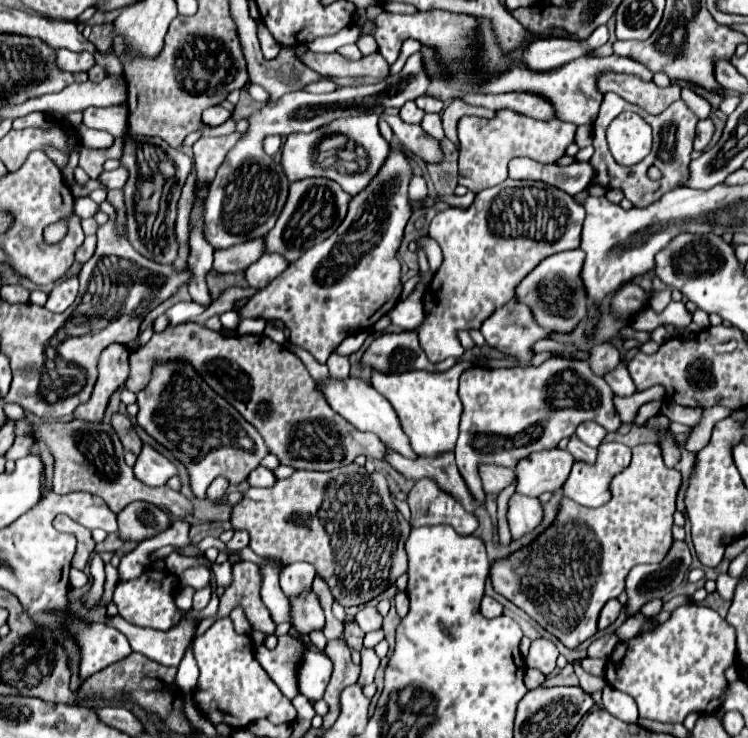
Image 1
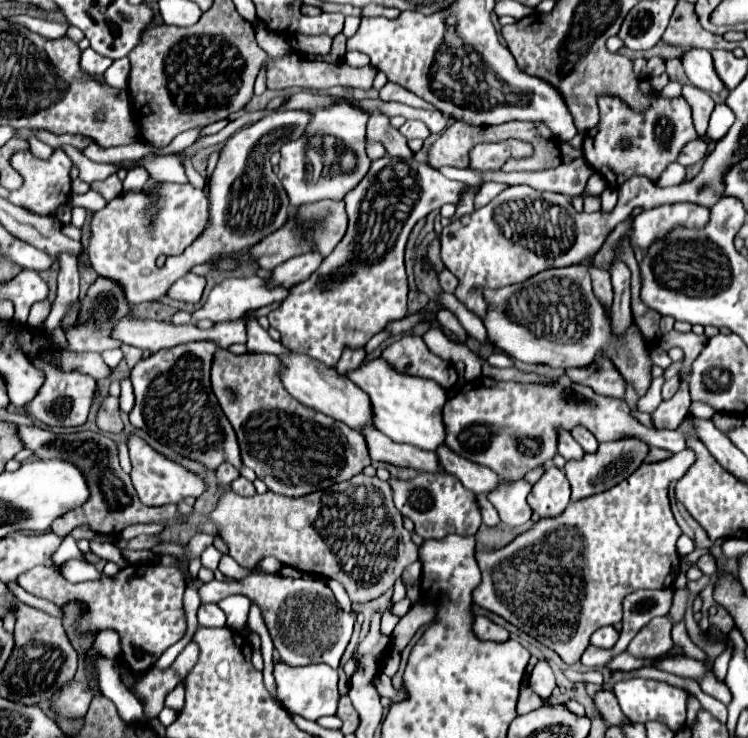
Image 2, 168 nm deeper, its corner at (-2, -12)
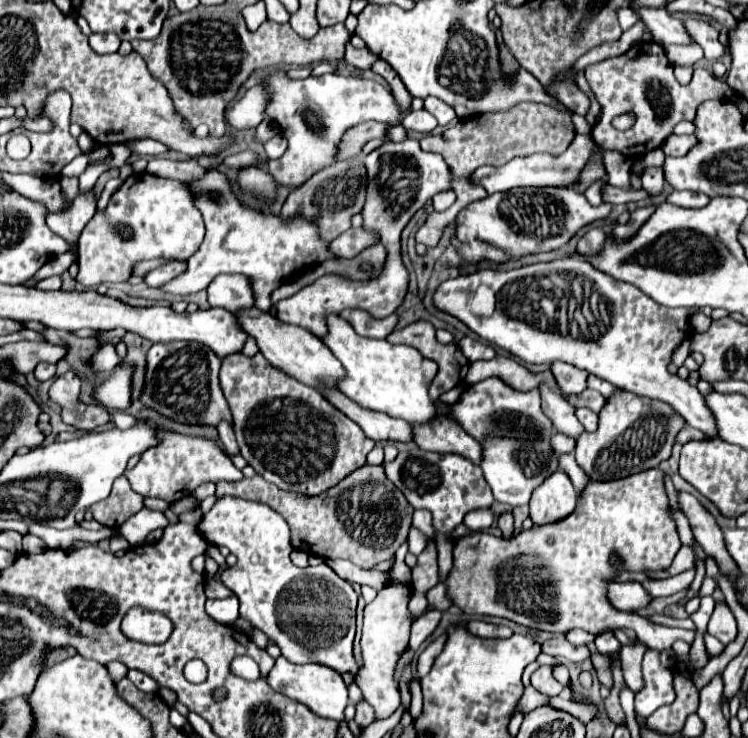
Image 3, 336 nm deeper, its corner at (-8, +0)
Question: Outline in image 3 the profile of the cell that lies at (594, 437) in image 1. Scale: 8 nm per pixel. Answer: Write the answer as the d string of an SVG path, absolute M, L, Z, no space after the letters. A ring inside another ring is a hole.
M578 408L576 418L584 426L584 430L588 430L588 432L594 432L598 428L598 414L592 412L590 408Z

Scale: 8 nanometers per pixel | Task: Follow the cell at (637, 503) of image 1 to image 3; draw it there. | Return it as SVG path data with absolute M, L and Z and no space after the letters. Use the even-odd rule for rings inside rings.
M654 468L648 472L640 472L636 476L610 480L610 482L590 482L586 490L578 496L578 506L572 516L564 518L560 524L548 524L544 528L530 528L520 532L512 540L504 540L490 534L472 534L458 538L454 542L454 566L448 574L446 586L452 602L462 608L466 614L480 616L500 616L512 620L516 624L564 634L572 628L582 628L590 634L596 634L602 628L630 628L636 632L638 640L644 642L652 650L668 650L674 640L684 640L688 644L694 642L694 632L682 628L668 628L650 624L646 618L630 612L620 612L612 608L606 600L606 580L618 576L622 570L644 572L644 570L666 570L676 552L680 550L680 538L676 532L676 524L668 514L668 498L664 494L664 474ZM616 552L624 566L610 566L610 554Z

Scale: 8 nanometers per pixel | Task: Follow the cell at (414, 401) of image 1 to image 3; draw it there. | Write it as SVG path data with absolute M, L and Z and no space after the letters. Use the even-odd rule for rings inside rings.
M338 314L326 316L326 326L328 332L320 340L330 348L330 352L346 370L346 376L338 380L340 392L368 410L378 410L410 424L426 424L436 416L434 402L428 396L428 384L436 376L436 364L432 360L426 360L412 346L394 346L388 340L358 336L352 324Z

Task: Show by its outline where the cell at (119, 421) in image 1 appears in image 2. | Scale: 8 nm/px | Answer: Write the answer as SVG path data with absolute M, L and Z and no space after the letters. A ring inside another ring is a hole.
M104 396L98 410L98 428L112 430L114 434L124 432L124 424L120 420L120 402L114 396Z

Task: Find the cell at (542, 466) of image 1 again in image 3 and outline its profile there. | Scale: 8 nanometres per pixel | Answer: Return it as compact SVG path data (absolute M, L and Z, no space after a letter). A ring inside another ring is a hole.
M558 470L552 474L530 500L530 518L534 526L556 524L568 518L576 508L576 490L570 478Z

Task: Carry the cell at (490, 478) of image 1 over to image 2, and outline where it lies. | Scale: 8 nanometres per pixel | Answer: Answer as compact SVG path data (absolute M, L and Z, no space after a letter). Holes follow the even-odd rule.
M446 446L438 448L438 458L442 460L444 472L456 476L462 482L462 486L474 494L488 494L500 484L500 478L496 472L492 472L486 466L474 464L462 456L456 456Z

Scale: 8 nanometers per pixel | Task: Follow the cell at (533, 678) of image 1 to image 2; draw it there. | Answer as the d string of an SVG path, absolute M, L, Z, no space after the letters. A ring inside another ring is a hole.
M526 684L526 688L520 692L520 698L518 698L518 714L526 714L530 710L536 710L542 704L544 704L544 700L540 696L536 696L532 692L532 688L528 688L528 684Z

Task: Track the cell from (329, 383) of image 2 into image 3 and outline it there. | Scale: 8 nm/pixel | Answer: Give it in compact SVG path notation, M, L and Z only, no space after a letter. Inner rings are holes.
M256 306L242 308L242 310L234 312L234 316L236 316L238 326L256 340L258 350L262 350L264 358L268 362L272 362L276 368L284 370L286 374L294 376L300 382L306 382L310 388L322 388L324 384L330 388L336 388L336 376L340 376L340 372L344 372L344 368L340 368L340 362L332 356L332 352L328 352L328 348L324 348L324 344L320 344L318 336L314 336L306 328L284 324L276 316L262 312Z

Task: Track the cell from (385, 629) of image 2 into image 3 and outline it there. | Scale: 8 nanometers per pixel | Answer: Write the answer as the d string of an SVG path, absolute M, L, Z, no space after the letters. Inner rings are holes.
M404 542L398 550L396 550L396 562L390 570L390 580L392 582L400 582L400 584L410 584L410 568L404 564L404 556L408 552L408 544Z

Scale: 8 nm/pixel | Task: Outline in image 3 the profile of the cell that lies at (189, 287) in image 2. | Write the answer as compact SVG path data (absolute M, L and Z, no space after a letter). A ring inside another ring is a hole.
M168 262L164 266L158 266L158 268L150 270L150 272L146 272L144 274L144 282L148 286L158 288L160 284L166 284L168 280L176 278L180 272L184 272L184 262Z

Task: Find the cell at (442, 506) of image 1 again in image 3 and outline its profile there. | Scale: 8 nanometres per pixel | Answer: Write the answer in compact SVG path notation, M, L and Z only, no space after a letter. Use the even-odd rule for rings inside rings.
M420 448L400 452L396 460L384 462L384 474L386 478L408 498L408 502L414 508L430 510L434 516L434 528L436 528L436 546L438 546L438 576L440 582L446 580L450 568L452 568L452 540L448 540L448 534L462 524L462 518L466 512L476 508L488 508L494 504L494 496L480 472L480 468L460 456L460 454L436 454L426 452Z

